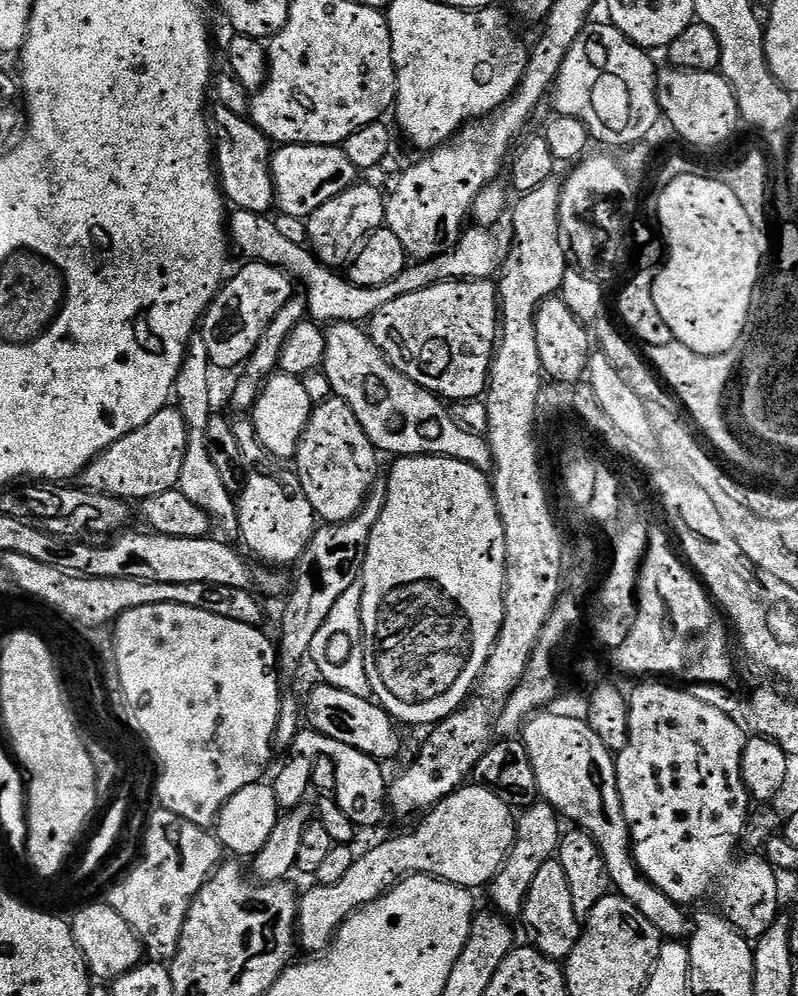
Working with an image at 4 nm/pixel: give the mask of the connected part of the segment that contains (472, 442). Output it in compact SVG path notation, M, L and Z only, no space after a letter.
M333 324L327 329L322 371L333 393L354 410L354 418L366 430L366 438L370 438L377 453L389 452L392 458L445 456L487 473L494 468L494 454L487 439L463 428L441 397L396 369L360 324Z

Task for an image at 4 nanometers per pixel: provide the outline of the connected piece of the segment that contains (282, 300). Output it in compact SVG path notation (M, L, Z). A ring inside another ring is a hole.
M248 262L236 273L225 279L221 289L212 299L212 305L202 317L202 335L206 342L206 354L213 369L236 368L248 363L254 354L270 318L290 302L294 294L294 281L288 273L273 264Z

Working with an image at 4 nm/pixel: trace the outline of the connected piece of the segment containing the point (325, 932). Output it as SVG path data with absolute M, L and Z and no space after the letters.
M472 782L467 786L451 792L444 800L438 801L435 806L428 809L424 820L417 826L416 832L408 832L405 836L392 836L373 848L368 848L357 855L350 870L334 886L316 884L312 886L305 896L299 897L296 905L296 934L301 949L305 948L308 954L319 954L331 944L333 936L346 921L360 908L365 908L370 902L374 902L379 896L384 896L396 884L406 876L434 876L438 880L445 880L456 884L460 888L477 890L483 886L491 885L492 879L498 874L498 870L506 862L508 852L512 849L512 843L516 837L517 817L514 809L498 794L490 794L490 790L481 788L479 784Z

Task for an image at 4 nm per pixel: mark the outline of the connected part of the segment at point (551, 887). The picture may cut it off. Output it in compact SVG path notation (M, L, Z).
M552 859L542 866L530 882L530 894L526 894L522 921L527 943L537 948L543 956L557 962L567 961L568 955L580 937L582 921L574 914L574 902L570 899L570 882L566 882L566 870L562 870L559 859Z

